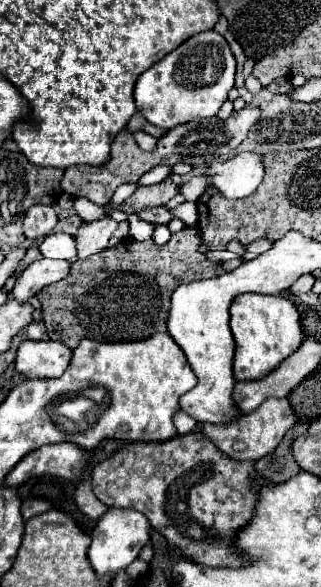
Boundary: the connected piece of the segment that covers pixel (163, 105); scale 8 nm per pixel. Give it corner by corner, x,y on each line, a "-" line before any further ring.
215,30
199,32
139,76
135,84
135,104
151,124
171,130
195,118
215,116
221,104
227,100
233,80
235,58
225,38

